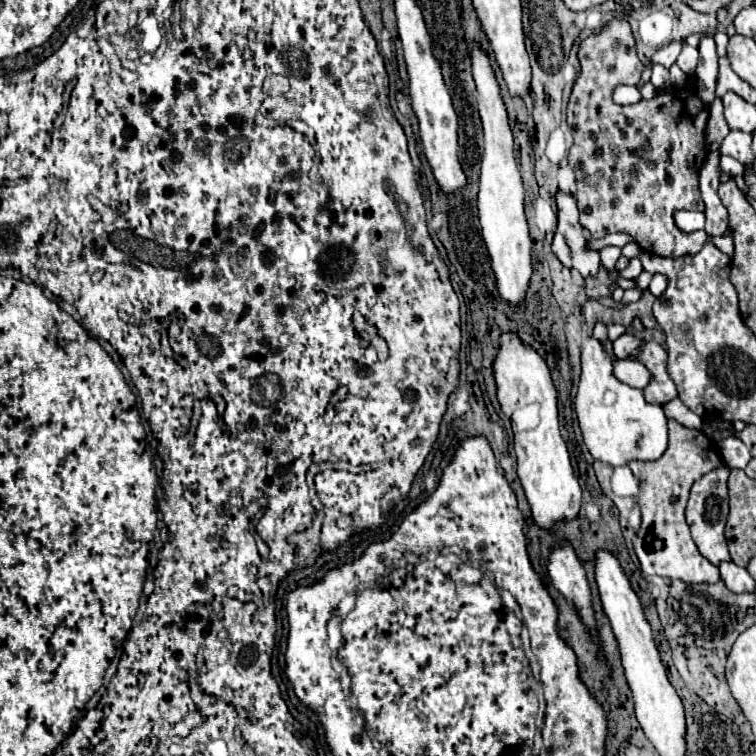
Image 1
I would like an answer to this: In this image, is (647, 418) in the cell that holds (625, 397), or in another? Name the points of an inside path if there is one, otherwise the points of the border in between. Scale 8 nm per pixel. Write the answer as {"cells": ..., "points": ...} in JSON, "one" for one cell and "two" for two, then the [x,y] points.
{"cells":"one","points":[[646,418]]}

